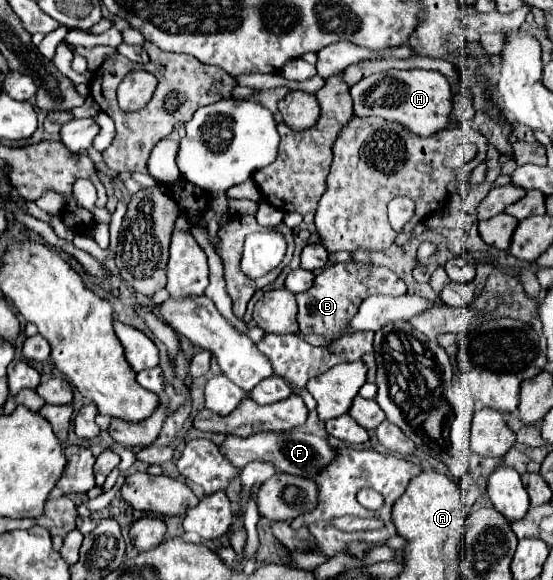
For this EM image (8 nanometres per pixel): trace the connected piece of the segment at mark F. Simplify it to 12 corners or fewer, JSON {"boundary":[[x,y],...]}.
{"boundary":[[291,429],[225,435],[219,451],[239,469],[271,463],[315,479],[337,457],[327,439]]}

